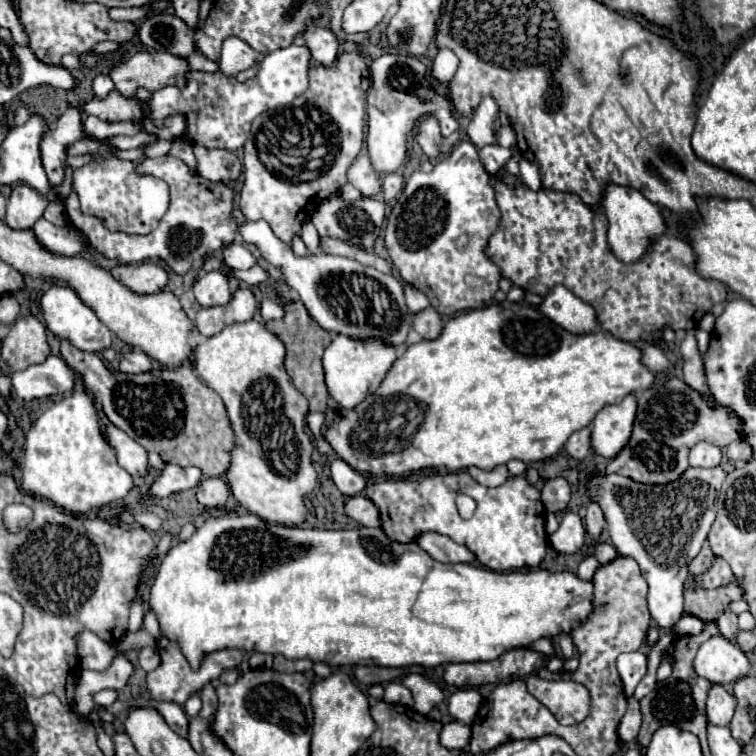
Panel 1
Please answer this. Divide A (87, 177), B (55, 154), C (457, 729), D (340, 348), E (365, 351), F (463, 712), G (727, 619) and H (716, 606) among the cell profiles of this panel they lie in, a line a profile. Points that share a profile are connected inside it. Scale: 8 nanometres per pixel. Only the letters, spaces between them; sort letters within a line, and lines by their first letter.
A
B
C
D E
F
G
H

